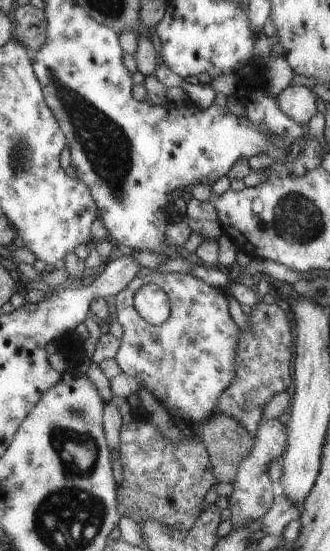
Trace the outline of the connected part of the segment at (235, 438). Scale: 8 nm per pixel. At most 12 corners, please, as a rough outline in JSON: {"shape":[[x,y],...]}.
{"shape":[[216,414],[195,435],[215,482],[232,483],[255,433]]}

